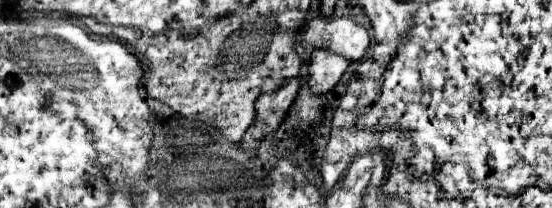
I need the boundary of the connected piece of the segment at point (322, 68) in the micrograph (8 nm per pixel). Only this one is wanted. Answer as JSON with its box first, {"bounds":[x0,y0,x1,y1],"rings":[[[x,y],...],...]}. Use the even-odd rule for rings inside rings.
{"bounds":[308,50,350,96],"rings":[[[314,50],[310,58],[310,68],[308,68],[308,88],[314,96],[322,96],[330,92],[340,76],[346,72],[350,66],[350,60],[332,54],[328,50]]]}

